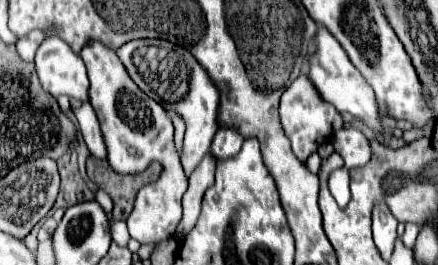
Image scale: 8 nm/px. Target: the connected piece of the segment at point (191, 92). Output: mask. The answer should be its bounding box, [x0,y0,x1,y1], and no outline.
[117,39,219,177]

